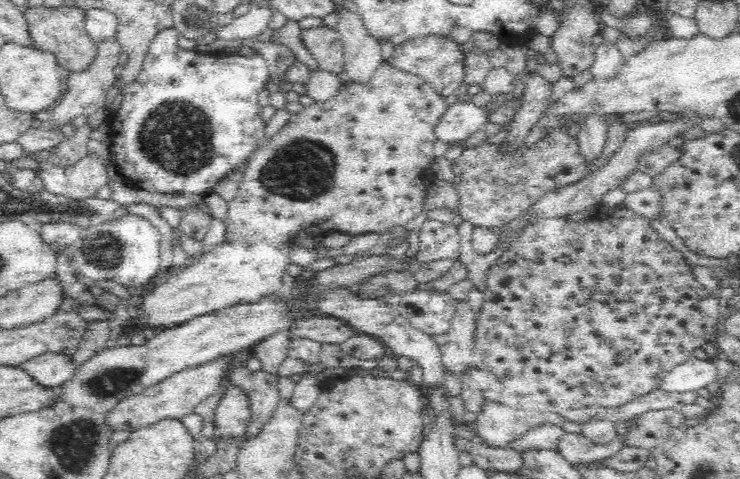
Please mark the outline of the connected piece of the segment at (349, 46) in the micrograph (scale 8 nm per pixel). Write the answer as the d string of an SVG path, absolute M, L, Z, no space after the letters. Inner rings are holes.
M340 3L334 4L338 11L335 29L340 34L345 62L342 77L349 82L366 83L385 60L382 57L382 43L368 34L356 12L346 10Z

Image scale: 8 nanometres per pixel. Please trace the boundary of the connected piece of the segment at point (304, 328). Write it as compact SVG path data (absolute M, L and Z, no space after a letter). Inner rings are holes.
M311 317L299 320L291 328L289 335L307 336L312 340L330 344L342 344L360 332L344 324L342 319L336 317Z

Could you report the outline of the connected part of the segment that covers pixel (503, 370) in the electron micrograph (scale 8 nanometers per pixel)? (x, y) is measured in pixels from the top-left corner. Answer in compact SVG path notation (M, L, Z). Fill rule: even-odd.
M602 202L602 218L594 220L568 220L568 218L548 218L539 220L528 227L521 237L492 264L489 268L484 301L479 312L470 376L482 390L484 398L506 404L514 409L525 409L528 412L551 411L558 413L562 409L578 409L588 406L622 407L629 402L644 396L662 382L666 372L686 362L692 352L704 344L715 343L715 328L722 326L720 300L718 294L710 293L694 277L692 266L677 250L662 238L652 226L651 221L634 213L632 209L608 208Z

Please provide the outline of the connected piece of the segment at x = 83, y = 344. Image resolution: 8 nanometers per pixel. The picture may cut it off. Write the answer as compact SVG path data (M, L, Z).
M108 319L87 322L73 359L80 363L90 360L107 349L107 342L111 336L112 329Z

